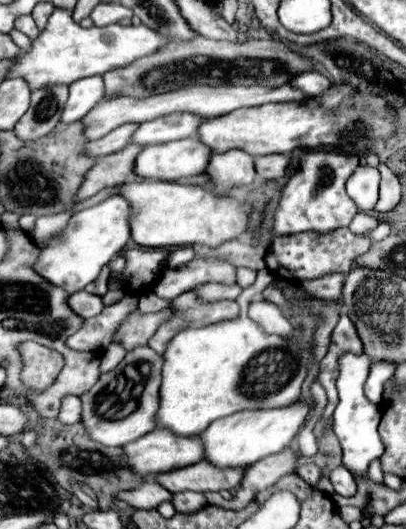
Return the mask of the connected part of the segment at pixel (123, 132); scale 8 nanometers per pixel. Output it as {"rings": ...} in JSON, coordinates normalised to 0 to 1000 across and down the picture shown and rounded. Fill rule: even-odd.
{"rings":[[[305,234],[286,246],[276,246],[266,257],[232,265],[232,268],[217,268],[212,272],[212,295],[246,299],[246,295],[266,295],[276,287],[300,284],[305,276],[320,272],[320,257],[330,246],[335,246],[335,234]]]}

